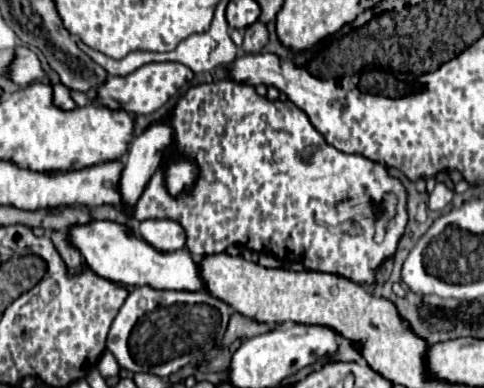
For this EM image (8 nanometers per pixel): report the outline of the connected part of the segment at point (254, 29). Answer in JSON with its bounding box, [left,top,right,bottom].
[243,22,267,54]

